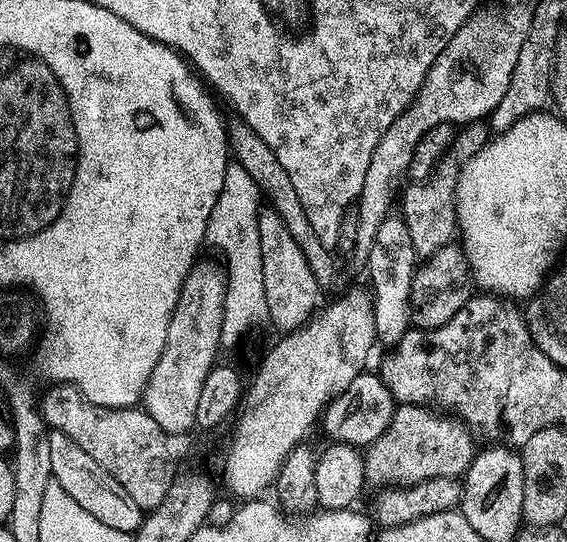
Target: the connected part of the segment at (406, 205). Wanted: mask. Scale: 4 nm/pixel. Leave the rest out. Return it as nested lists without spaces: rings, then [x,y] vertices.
[[[473,120],[469,124],[462,125],[456,132],[450,139],[449,148],[441,156],[440,162],[425,179],[413,182],[403,196],[401,217],[409,228],[416,255],[421,258],[435,254],[435,250],[454,243],[458,229],[456,195],[461,168],[491,138],[491,129],[488,121],[485,120]]]

